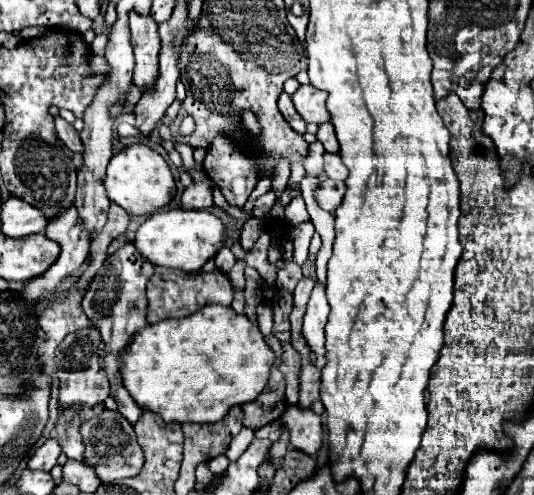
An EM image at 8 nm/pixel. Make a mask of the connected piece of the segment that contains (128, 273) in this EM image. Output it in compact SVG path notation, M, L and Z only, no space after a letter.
M126 243L122 249L118 249L112 257L108 257L104 261L104 265L100 267L98 275L94 277L94 281L90 283L86 295L84 295L84 311L90 319L90 323L100 331L102 341L106 345L106 373L110 379L110 397L116 399L118 403L118 411L128 419L128 423L136 425L142 409L140 405L128 395L126 387L122 385L122 375L120 375L120 355L128 349L132 337L146 327L146 283L152 277L154 267L152 263L144 263L144 259L140 259L140 253L136 251L134 243Z

